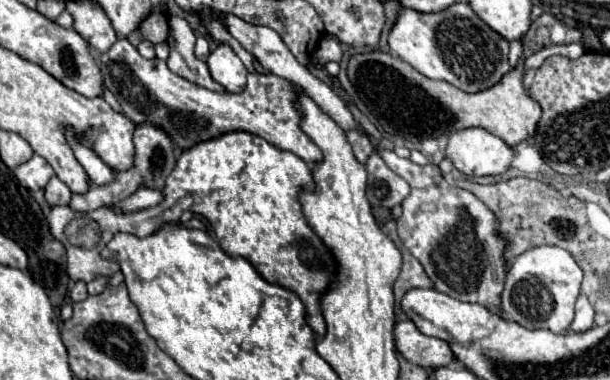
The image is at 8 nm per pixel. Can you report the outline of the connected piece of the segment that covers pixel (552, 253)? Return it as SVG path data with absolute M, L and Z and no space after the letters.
M547 245L533 247L519 255L507 271L505 291L501 297L503 315L525 329L549 329L553 333L565 333L575 315L581 277L583 271L569 251Z

